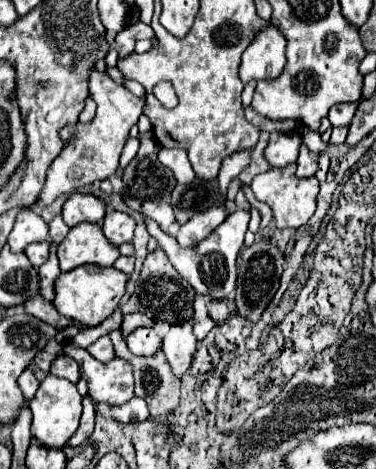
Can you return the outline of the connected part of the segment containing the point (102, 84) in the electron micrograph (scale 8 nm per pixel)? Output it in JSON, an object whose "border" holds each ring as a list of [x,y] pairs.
{"border":[[[99,71],[91,73],[89,97],[97,103],[97,113],[95,113],[93,121],[67,127],[67,131],[63,133],[65,147],[59,153],[59,157],[51,163],[49,173],[47,173],[47,181],[45,181],[45,187],[39,195],[39,199],[33,205],[29,205],[27,209],[33,209],[39,213],[43,207],[51,205],[61,193],[73,193],[79,187],[91,185],[97,179],[103,181],[117,171],[123,145],[129,137],[129,129],[137,123],[139,115],[143,113],[145,103],[141,99],[137,99],[125,87],[117,85],[109,75],[103,75]]]}

